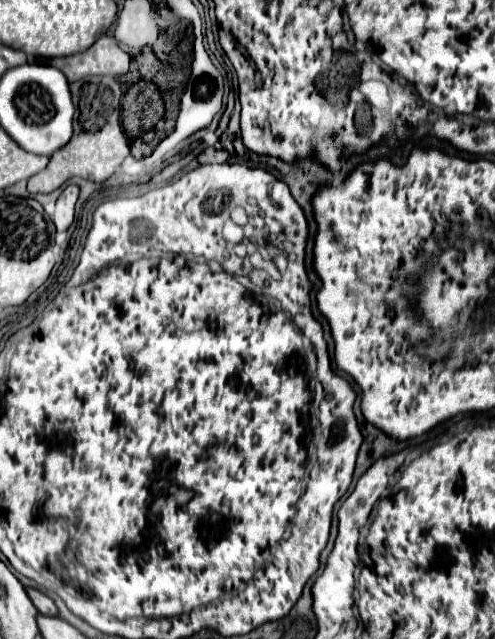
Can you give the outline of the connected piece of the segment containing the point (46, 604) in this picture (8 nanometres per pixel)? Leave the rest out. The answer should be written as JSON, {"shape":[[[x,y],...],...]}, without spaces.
{"shape":[[[26,589],[26,591],[28,591],[32,603],[36,605],[36,609],[38,609],[42,615],[48,615],[48,617],[56,617],[56,615],[58,615],[58,607],[54,605],[54,601],[52,601],[48,595],[40,593],[38,589]]]}

